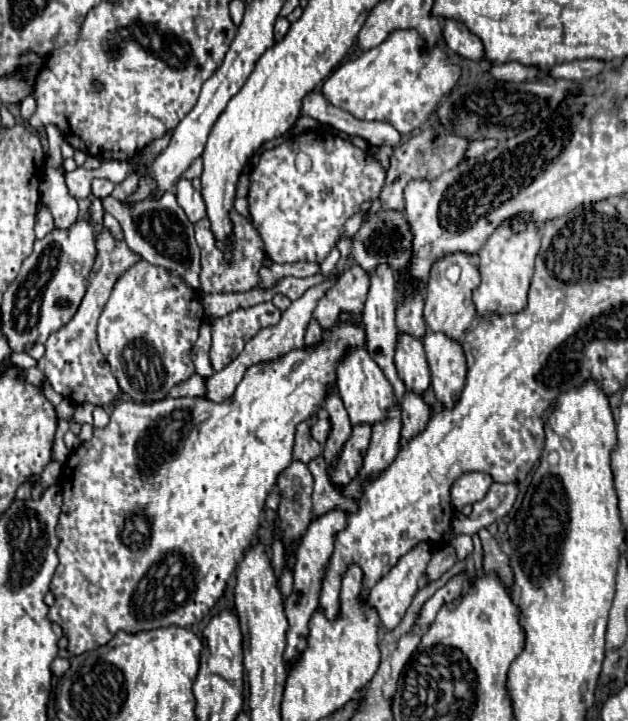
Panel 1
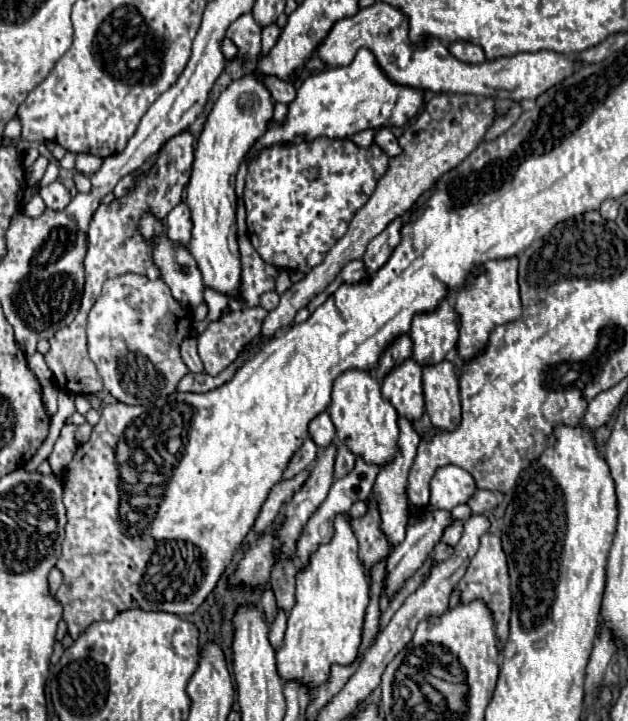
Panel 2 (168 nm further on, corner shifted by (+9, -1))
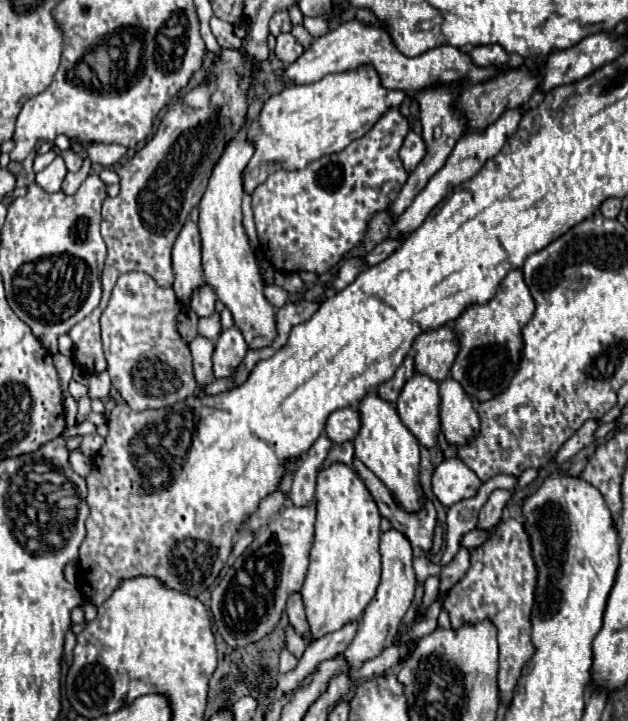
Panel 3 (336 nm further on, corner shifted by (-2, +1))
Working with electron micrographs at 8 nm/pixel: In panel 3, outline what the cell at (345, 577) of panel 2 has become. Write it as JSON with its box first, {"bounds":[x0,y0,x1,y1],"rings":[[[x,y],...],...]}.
{"bounds":[302,466,380,644],"rings":[[[330,466],[318,474],[314,500],[318,506],[316,540],[302,586],[310,628],[308,644],[360,620],[380,584],[380,512],[376,502],[368,498],[364,482],[352,474],[350,466]]]}

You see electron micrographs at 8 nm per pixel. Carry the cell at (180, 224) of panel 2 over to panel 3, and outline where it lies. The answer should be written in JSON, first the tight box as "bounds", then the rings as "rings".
{"bounds":[172,218,204,304],"rings":[[[190,218],[182,226],[174,248],[172,248],[172,266],[174,266],[174,290],[182,304],[188,304],[190,294],[204,282],[200,266],[200,234],[198,224]]]}

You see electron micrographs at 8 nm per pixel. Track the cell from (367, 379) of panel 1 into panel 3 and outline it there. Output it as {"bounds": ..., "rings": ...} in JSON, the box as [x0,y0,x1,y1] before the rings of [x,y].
{"bounds":[352,390,424,512],"rings":[[[376,390],[368,392],[358,406],[360,416],[360,430],[352,440],[356,458],[362,460],[394,494],[394,498],[402,504],[406,512],[420,510],[424,502],[424,494],[418,486],[418,464],[420,464],[420,450],[416,436],[402,424],[396,406],[388,400],[382,400]]]}

